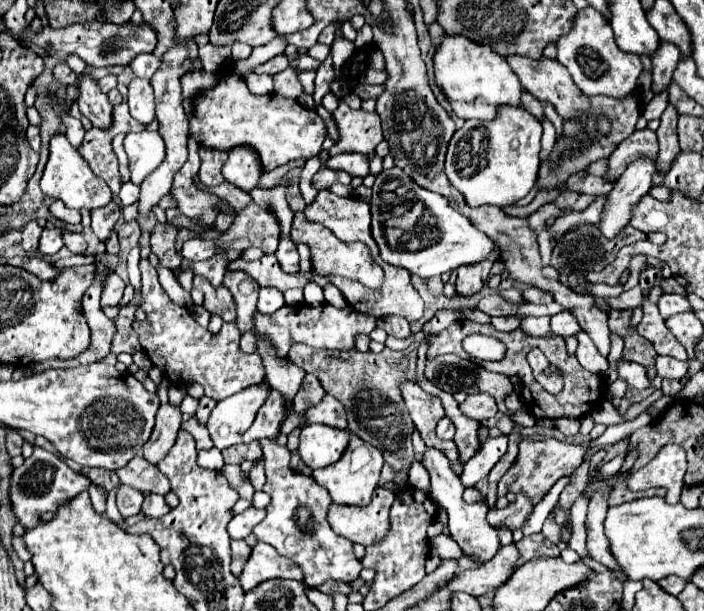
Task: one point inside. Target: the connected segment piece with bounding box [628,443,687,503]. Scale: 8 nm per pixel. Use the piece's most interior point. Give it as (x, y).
(667, 469)

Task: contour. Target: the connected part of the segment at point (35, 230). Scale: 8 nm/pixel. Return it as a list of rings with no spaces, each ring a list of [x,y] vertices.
[[[30,221],[24,229],[22,229],[22,247],[24,251],[36,251],[38,249],[38,237],[40,237],[42,229],[36,221]]]

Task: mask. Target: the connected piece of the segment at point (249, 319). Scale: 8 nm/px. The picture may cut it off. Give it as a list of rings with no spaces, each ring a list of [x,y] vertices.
[[[226,269],[224,287],[230,289],[236,303],[236,325],[240,333],[250,333],[254,327],[254,313],[258,311],[258,291],[260,285],[246,271],[230,271]]]

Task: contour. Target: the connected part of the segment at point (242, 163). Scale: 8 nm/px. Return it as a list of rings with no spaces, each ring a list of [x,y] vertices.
[[[240,145],[228,151],[228,161],[222,167],[222,175],[228,183],[242,191],[252,191],[262,175],[262,165],[258,153],[252,147]]]

